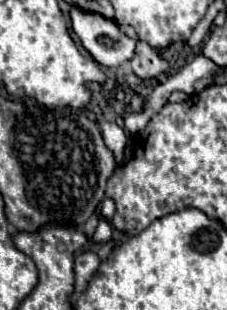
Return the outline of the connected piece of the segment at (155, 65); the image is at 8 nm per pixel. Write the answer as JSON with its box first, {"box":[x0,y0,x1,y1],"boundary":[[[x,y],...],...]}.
{"box":[130,42,169,80],"boundary":[[[146,42],[136,44],[136,54],[130,64],[132,64],[134,74],[142,80],[154,78],[160,72],[168,72],[169,70],[169,64],[166,64],[166,60],[162,60]]]}

